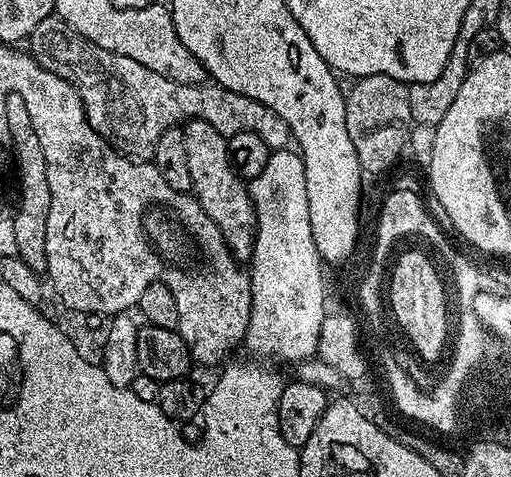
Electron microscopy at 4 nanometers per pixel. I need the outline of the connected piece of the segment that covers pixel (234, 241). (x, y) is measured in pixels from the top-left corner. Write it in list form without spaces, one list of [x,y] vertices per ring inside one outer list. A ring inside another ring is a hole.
[[[199,120],[187,121],[184,125],[184,144],[188,155],[188,172],[192,174],[193,196],[197,197],[200,204],[204,207],[208,219],[212,219],[212,223],[216,223],[216,227],[220,227],[224,243],[230,248],[230,254],[239,263],[249,262],[254,255],[258,220],[256,219],[254,200],[250,197],[249,188],[244,184],[243,178],[235,173],[234,167],[230,163],[228,138],[220,131],[216,131],[216,127],[212,127],[212,123],[204,123]]]

